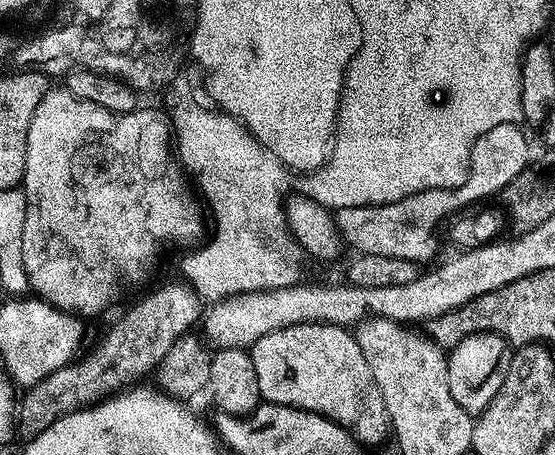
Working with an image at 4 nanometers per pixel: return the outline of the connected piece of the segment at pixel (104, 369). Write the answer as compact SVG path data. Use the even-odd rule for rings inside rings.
M188 282L167 283L153 293L145 296L137 302L125 315L114 323L109 333L104 337L101 345L97 346L85 359L72 361L63 368L56 369L51 375L45 377L39 383L30 386L20 398L17 407L17 427L29 436L36 438L48 425L54 423L69 413L75 413L80 409L91 407L106 400L113 394L136 384L152 368L158 368L165 360L167 351L174 345L178 338L188 334L190 329L203 315L203 302Z

